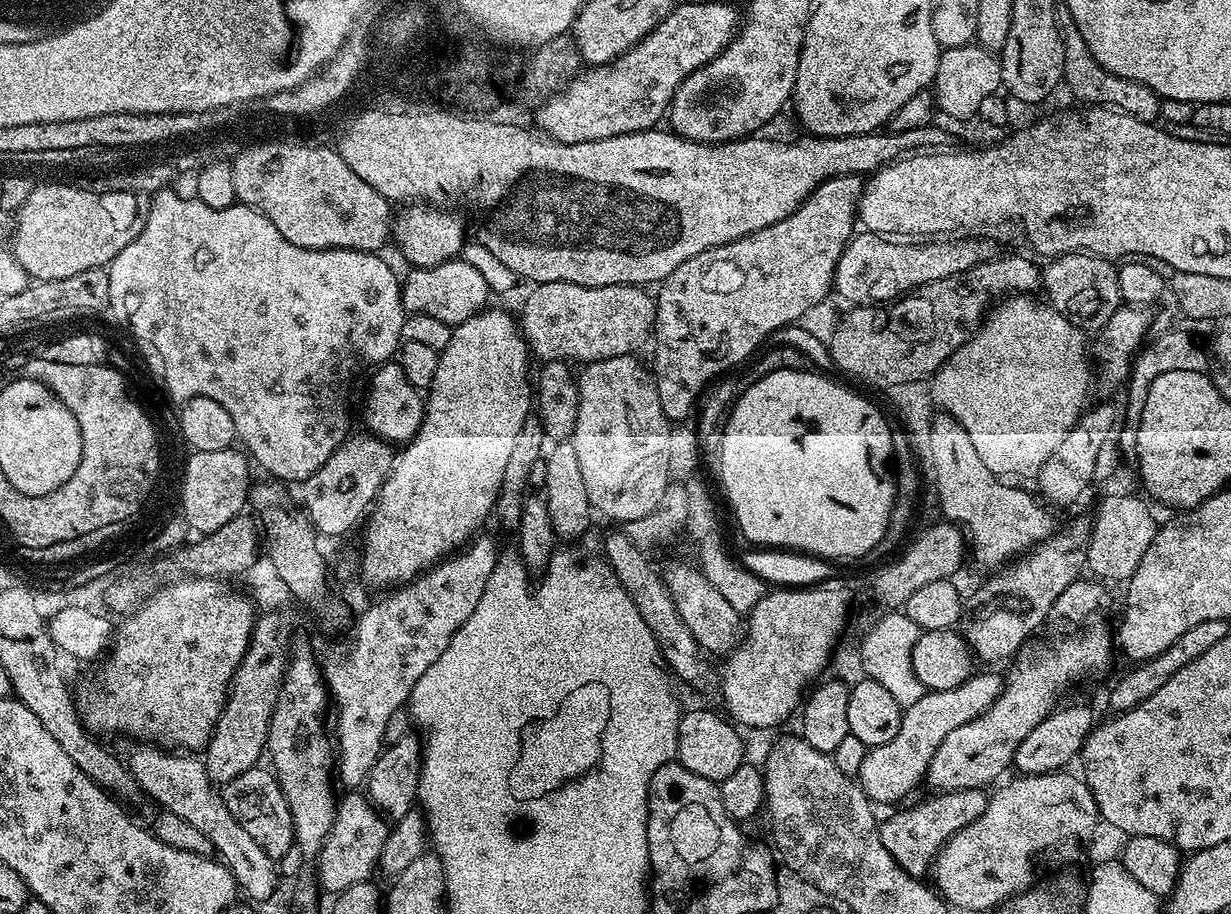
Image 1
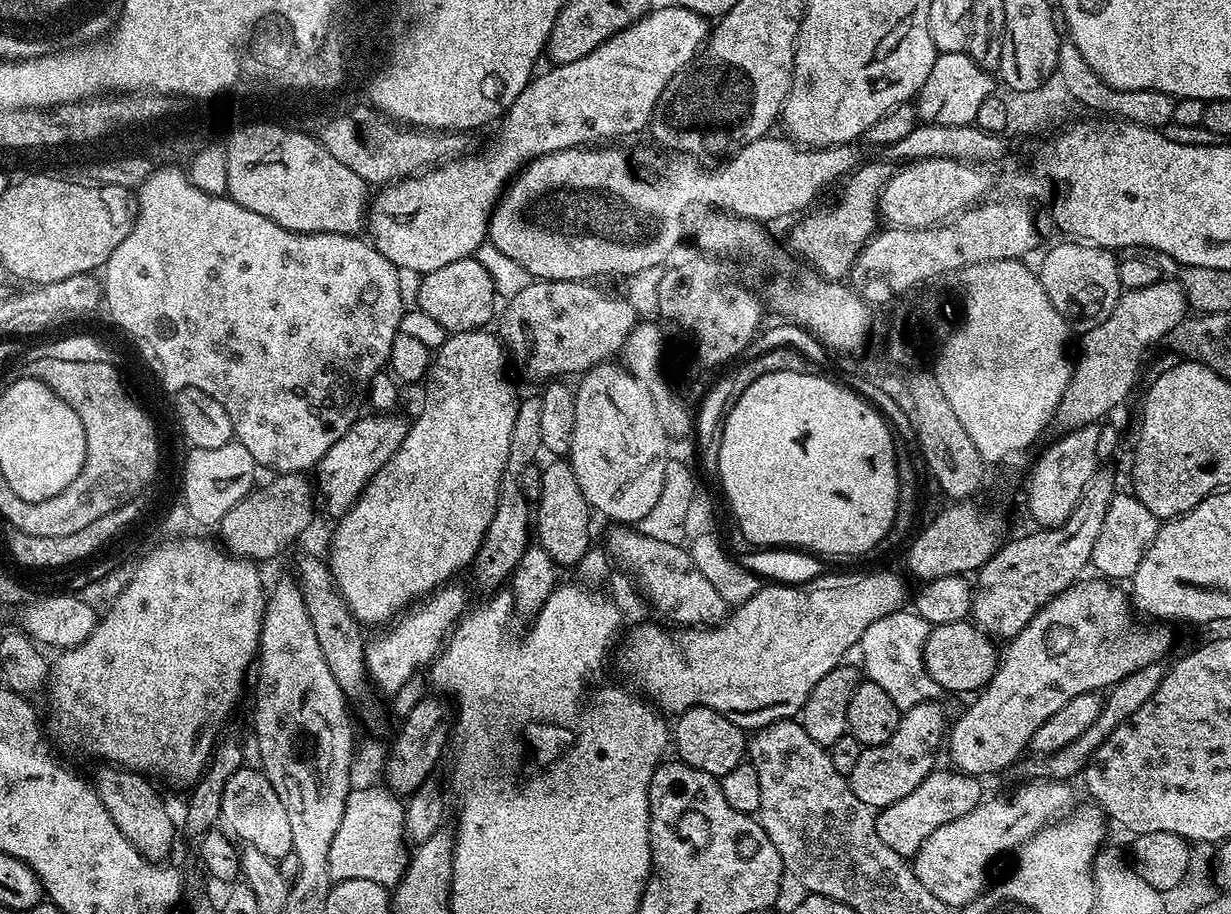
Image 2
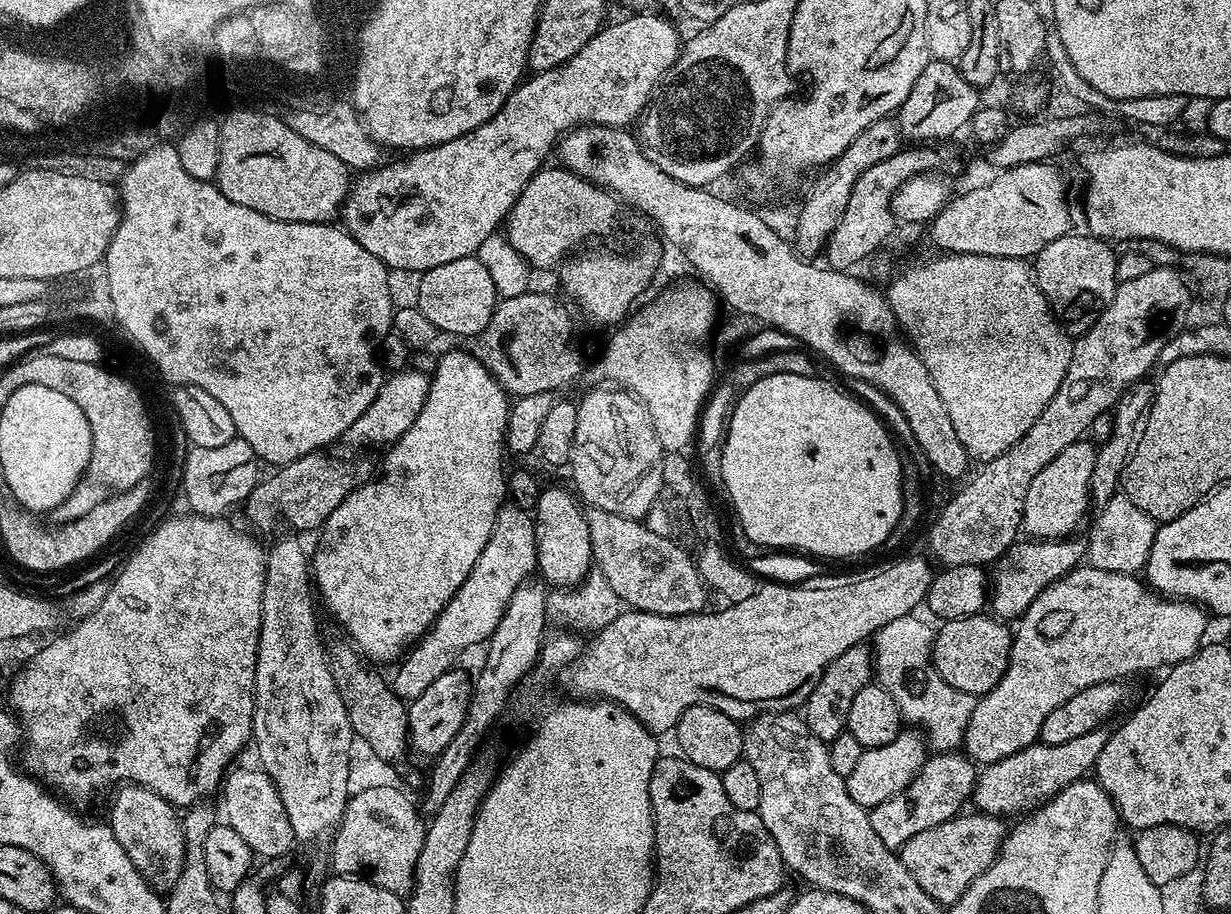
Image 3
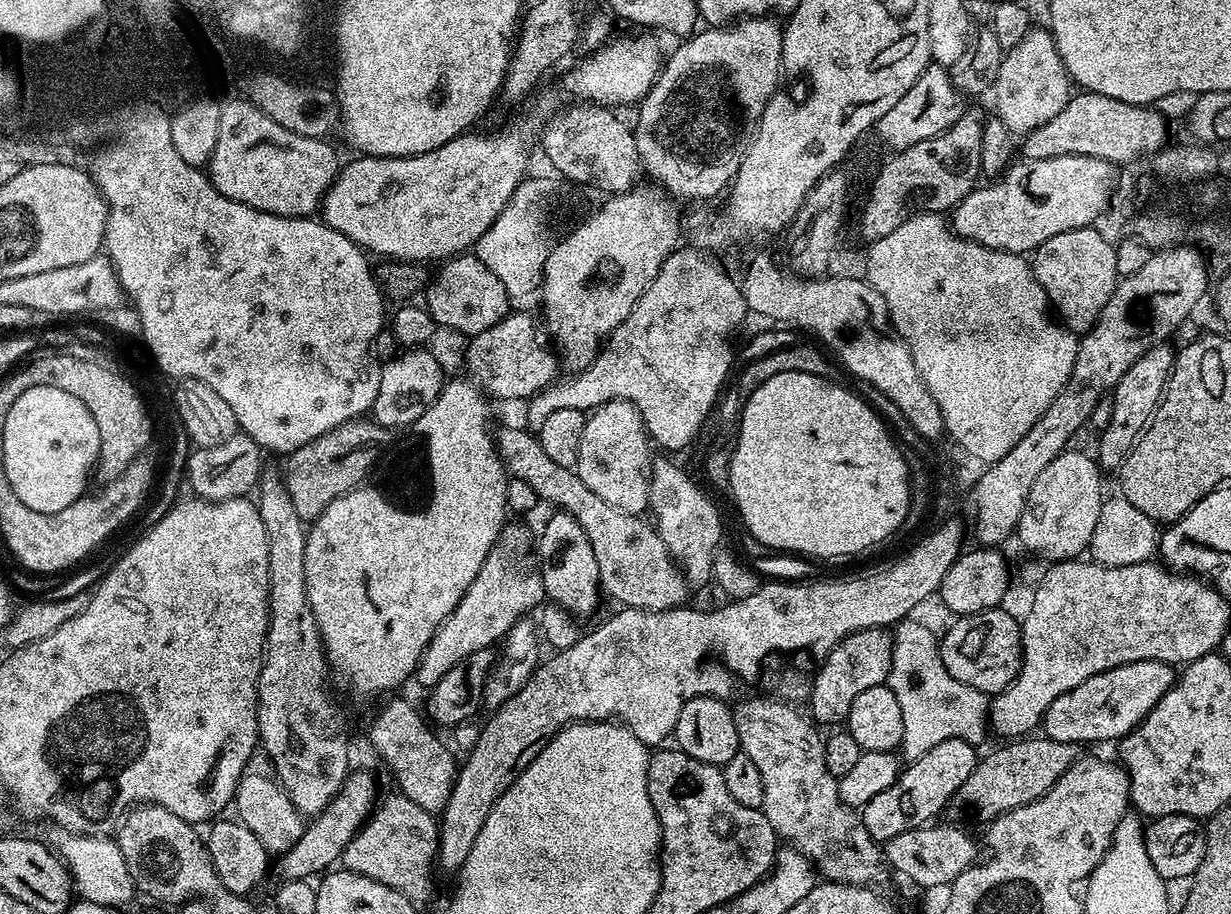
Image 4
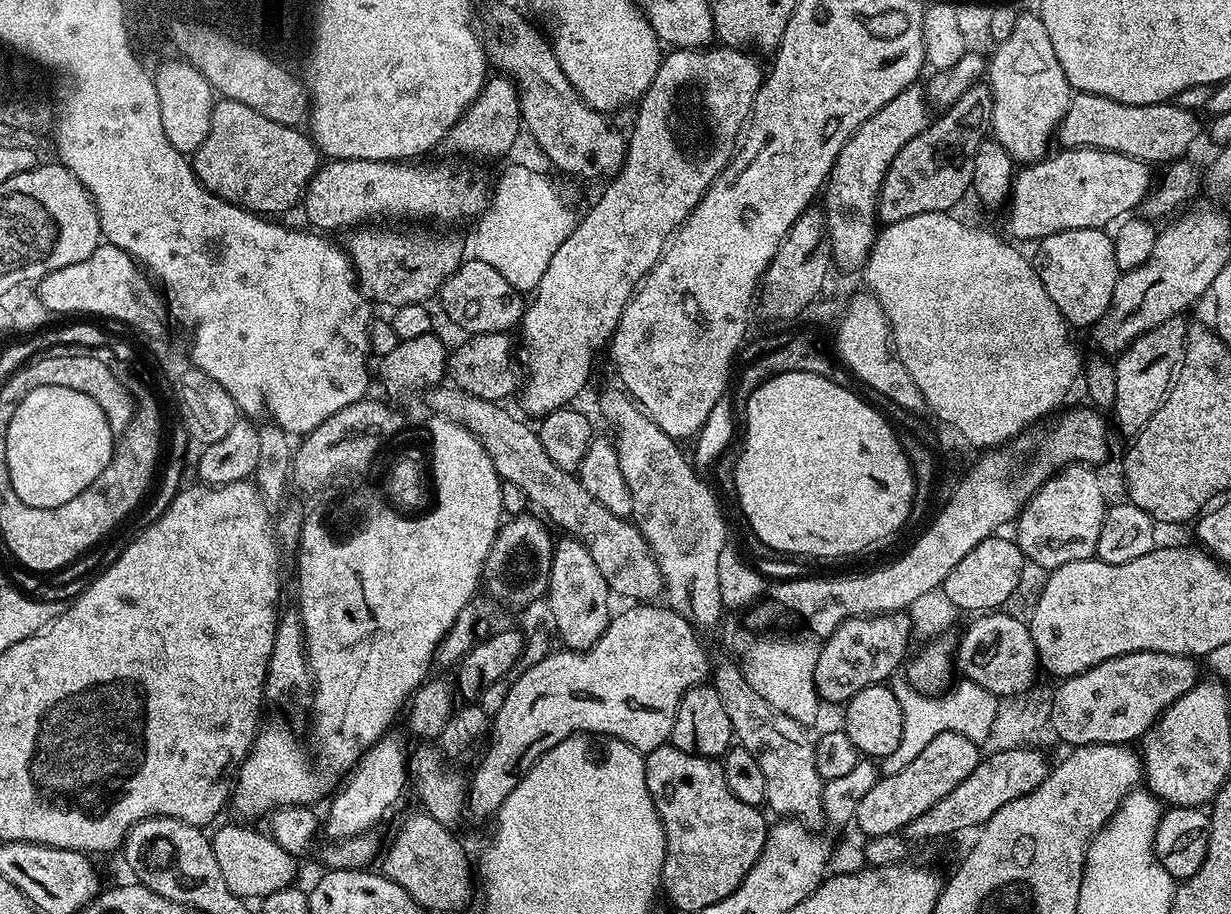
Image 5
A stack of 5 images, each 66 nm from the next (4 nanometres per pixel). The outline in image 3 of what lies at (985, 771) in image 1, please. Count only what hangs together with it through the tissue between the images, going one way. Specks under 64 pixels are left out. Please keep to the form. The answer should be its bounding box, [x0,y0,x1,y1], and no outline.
[963,566,1209,766]

